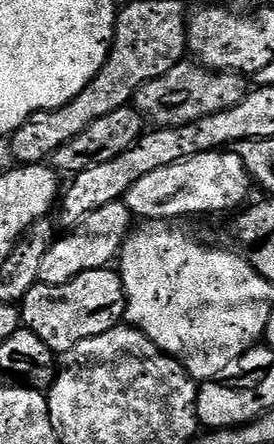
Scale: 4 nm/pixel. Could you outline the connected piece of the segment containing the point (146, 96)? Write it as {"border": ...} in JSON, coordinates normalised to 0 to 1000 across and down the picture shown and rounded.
{"border":[[[672,137],[631,146],[617,164],[515,191],[485,236],[555,279],[584,286],[672,286],[734,264],[850,245],[901,216],[905,180],[850,160],[766,160],[723,137]]]}

